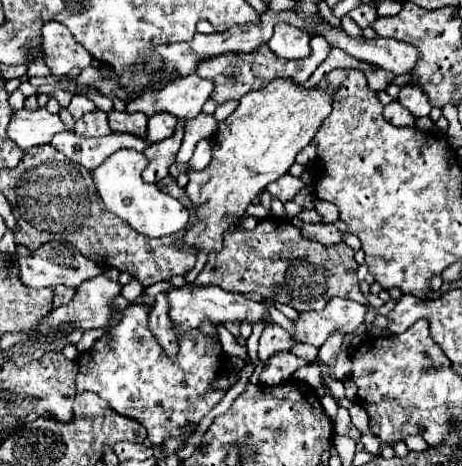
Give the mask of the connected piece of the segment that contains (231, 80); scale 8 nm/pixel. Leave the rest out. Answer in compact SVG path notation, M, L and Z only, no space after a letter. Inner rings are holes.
M312 37L312 57L300 59L300 61L284 61L284 59L278 59L270 51L268 45L260 45L252 53L222 53L222 55L210 57L210 59L202 61L196 67L196 75L198 77L204 77L204 79L210 79L214 83L214 91L212 91L210 97L216 103L224 103L224 101L230 101L230 99L238 101L242 95L246 95L250 91L264 89L272 79L278 79L278 77L288 77L294 83L304 83L316 71L316 67L326 59L328 51L330 51L330 47L324 43L324 39ZM230 57L232 59L238 57L240 61L230 61Z

